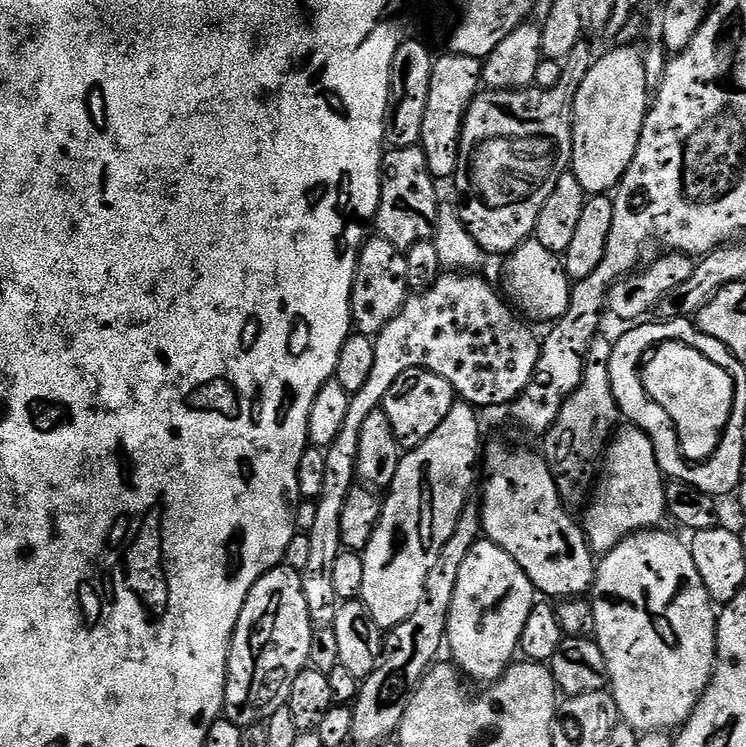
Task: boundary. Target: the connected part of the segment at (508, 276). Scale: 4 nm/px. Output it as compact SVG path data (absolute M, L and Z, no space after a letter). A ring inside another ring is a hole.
M529 238L517 246L513 252L507 253L505 260L508 261L504 264L505 289L503 288L503 291L507 299L529 321L555 322L562 318L562 314L566 314L572 284L568 279L568 273L564 270L561 257L557 253L546 250L546 246L542 246L542 242L538 242L535 238Z

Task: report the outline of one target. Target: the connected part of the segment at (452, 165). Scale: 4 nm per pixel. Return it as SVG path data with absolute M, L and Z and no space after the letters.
M451 50L445 52L445 56L437 55L432 61L430 96L426 98L426 114L422 117L422 134L418 145L426 154L426 166L437 182L451 181L456 175L464 115L482 88L481 61Z

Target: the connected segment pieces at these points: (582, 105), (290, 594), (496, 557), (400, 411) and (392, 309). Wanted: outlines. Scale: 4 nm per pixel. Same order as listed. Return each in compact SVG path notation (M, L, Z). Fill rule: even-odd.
M615 46L604 57L593 59L578 94L572 97L572 162L570 171L578 178L578 186L588 196L611 193L626 174L630 162L634 162L634 150L638 150L638 138L642 134L644 119L650 103L648 68L640 57L639 47Z
M277 566L270 569L266 574L262 574L262 578L258 578L258 582L254 582L254 586L242 606L242 614L238 614L236 629L232 635L232 644L228 647L228 677L226 678L226 690L224 691L223 719L234 722L243 730L251 728L253 724L267 722L279 708L287 705L290 686L294 682L294 678L298 678L298 674L303 668L309 667L308 655L310 654L310 638L312 637L313 627L310 610L306 606L306 594L302 594L302 578L300 573L287 566Z
M481 538L474 546L470 546L470 554L466 554L458 574L458 586L454 586L454 602L450 602L446 637L447 651L452 651L451 663L469 681L491 682L513 663L515 656L512 655L517 655L520 647L522 626L526 626L526 618L530 618L532 609L528 604L530 585L530 578L526 578L522 566L518 566L518 562L514 562L514 558L510 558L502 546L487 538Z
M415 368L406 370L406 374L398 374L394 378L394 386L386 390L386 398L383 402L383 410L386 418L390 418L390 430L394 430L394 438L400 444L401 449L411 450L417 448L438 426L442 426L446 414L458 403L458 394L438 374L434 374L428 368Z
M379 234L369 235L360 247L350 294L353 329L361 336L376 337L382 326L386 326L386 322L390 322L390 318L394 318L394 314L402 310L409 295L404 252L386 242L386 238Z

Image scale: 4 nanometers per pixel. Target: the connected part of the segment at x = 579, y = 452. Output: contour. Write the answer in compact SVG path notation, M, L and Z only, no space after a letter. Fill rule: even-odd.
M598 334L592 339L592 345L588 348L588 359L584 362L582 382L574 390L574 394L566 398L558 418L542 437L544 461L556 480L561 502L569 510L583 509L589 503L604 449L622 420L614 402L614 390L610 390L612 345L613 341L607 340L604 334Z

